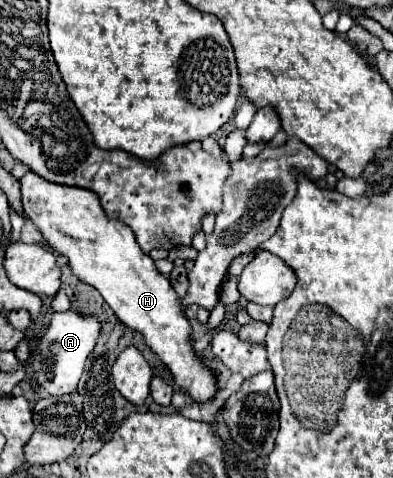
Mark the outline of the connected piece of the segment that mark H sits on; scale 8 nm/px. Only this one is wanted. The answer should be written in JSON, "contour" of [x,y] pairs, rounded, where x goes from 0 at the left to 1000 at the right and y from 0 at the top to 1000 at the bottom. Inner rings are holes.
{"contour":[[[81,358],[51,374],[51,387],[61,446],[107,487],[112,508],[173,542],[183,571],[204,588],[244,600],[321,684],[366,701],[377,726],[417,764],[427,764],[463,818],[473,818],[494,839],[539,839],[550,826],[550,789],[514,764],[509,747],[499,747],[489,730],[483,672],[453,634],[458,626],[433,600],[433,588],[402,571],[382,533],[361,529],[336,479],[310,462],[280,458],[244,404],[224,395],[122,383]]]}

